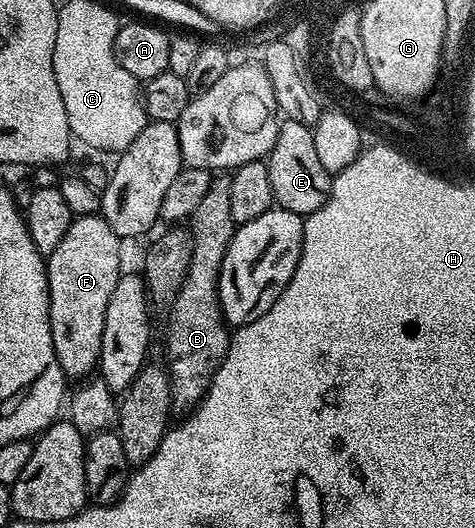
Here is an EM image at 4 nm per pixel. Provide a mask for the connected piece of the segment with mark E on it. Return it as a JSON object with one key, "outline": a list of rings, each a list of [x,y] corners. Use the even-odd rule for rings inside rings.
{"outline":[[[291,118],[285,119],[280,125],[275,146],[270,150],[265,163],[271,181],[271,196],[277,209],[305,216],[319,210],[328,200],[332,176],[326,171],[324,164],[320,164],[311,127]]]}

